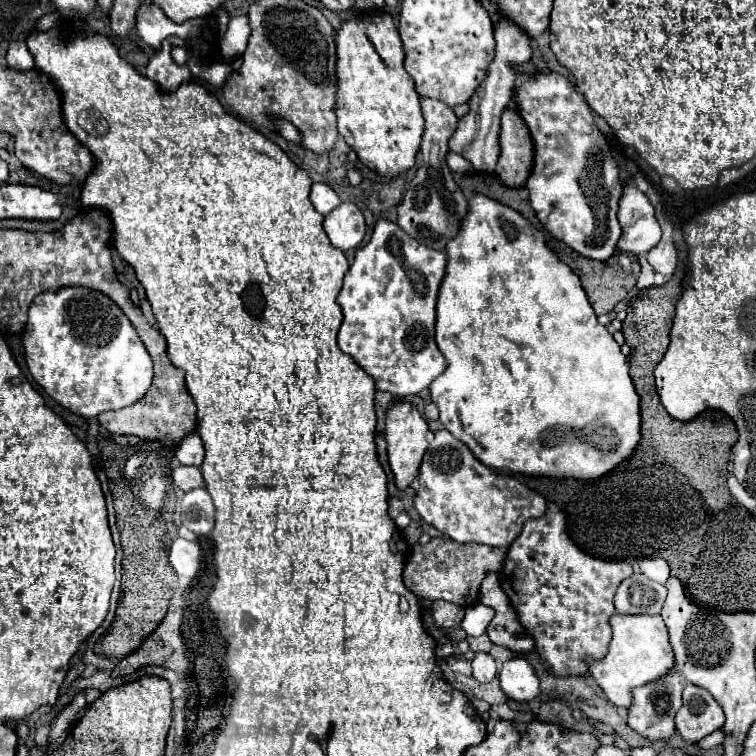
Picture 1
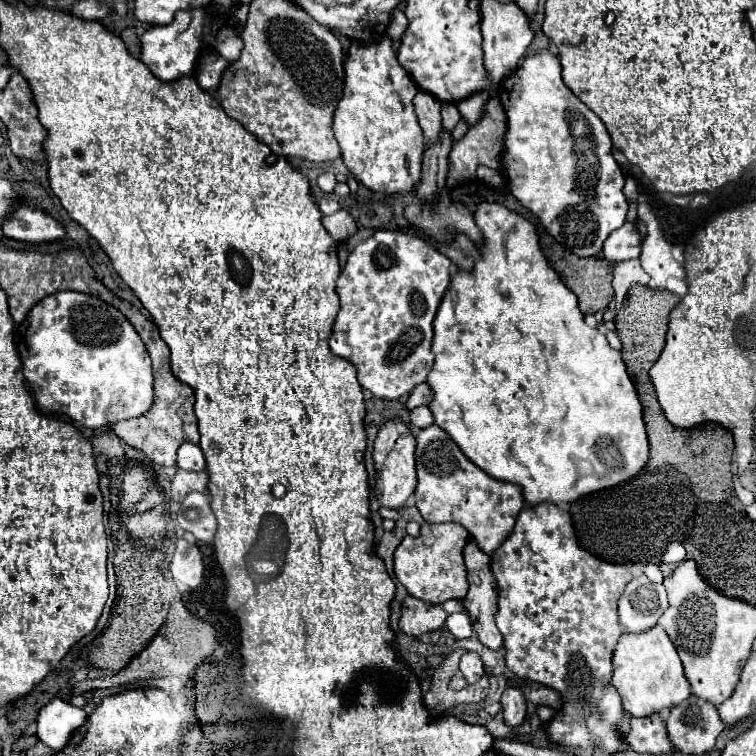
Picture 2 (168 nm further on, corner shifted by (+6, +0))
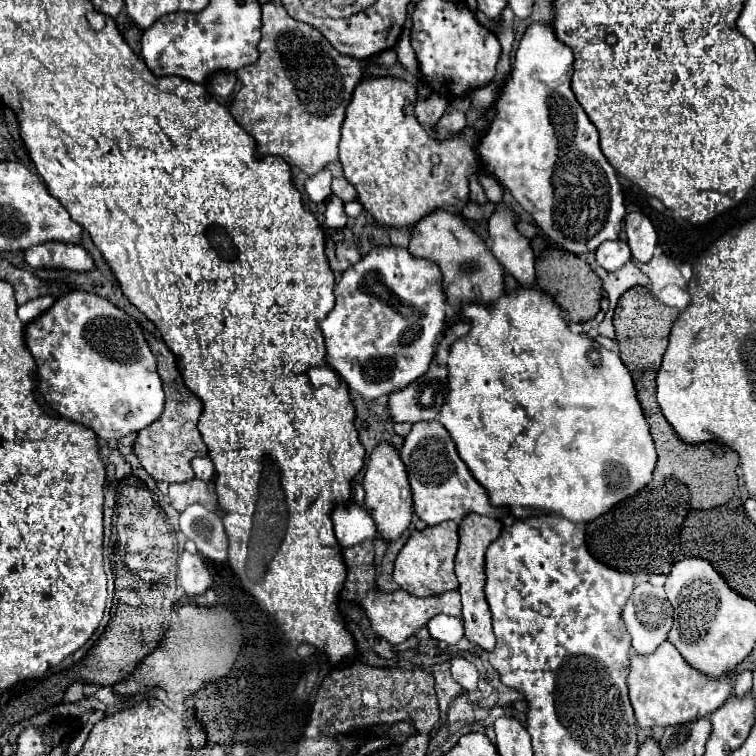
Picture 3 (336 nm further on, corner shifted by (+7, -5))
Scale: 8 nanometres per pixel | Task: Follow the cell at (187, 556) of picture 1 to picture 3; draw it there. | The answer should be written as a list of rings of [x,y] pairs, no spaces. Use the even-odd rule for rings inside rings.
[[[183,552],[177,560],[177,580],[187,596],[199,596],[211,586],[211,574],[199,554]]]

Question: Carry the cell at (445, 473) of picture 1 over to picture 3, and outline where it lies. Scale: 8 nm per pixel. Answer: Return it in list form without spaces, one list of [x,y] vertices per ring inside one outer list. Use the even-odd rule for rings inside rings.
[[[439,420],[415,424],[407,434],[399,456],[407,468],[407,478],[413,490],[413,512],[429,526],[445,520],[461,520],[467,512],[477,512],[491,518],[505,518],[505,508],[493,508],[489,496],[481,484],[471,476],[465,462],[459,458],[455,444]]]

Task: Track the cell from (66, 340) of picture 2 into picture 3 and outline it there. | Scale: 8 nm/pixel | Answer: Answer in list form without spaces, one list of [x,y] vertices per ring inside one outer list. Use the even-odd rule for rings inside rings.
[[[67,292],[51,310],[25,326],[25,342],[37,362],[39,392],[57,416],[91,428],[103,440],[119,440],[121,436],[139,432],[159,420],[165,406],[165,394],[155,356],[149,350],[137,320],[113,302],[87,292]]]

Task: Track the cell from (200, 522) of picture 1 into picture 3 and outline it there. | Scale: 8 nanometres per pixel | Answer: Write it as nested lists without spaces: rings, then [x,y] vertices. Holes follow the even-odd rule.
[[[187,508],[181,514],[181,532],[195,542],[201,556],[213,562],[227,562],[227,534],[221,516],[205,508]]]

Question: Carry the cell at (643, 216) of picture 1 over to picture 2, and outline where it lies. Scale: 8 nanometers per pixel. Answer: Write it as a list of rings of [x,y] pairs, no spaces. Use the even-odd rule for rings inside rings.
[[[624,223],[622,229],[616,229],[606,241],[604,241],[604,257],[608,261],[626,261],[640,255],[642,237],[638,231],[638,223]]]

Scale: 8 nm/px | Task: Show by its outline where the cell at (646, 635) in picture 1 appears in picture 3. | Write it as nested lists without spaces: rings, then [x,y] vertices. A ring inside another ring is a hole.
[[[663,642],[653,654],[631,658],[629,672],[629,698],[635,710],[637,724],[641,728],[653,726],[673,726],[687,724],[699,718],[707,718],[719,710],[729,696],[733,696],[733,680],[727,676],[711,678],[703,672],[697,672],[687,660],[677,652],[671,642]]]

